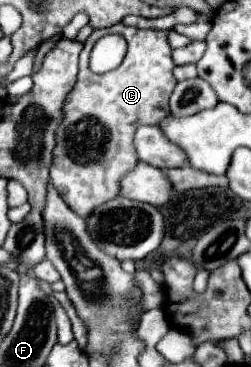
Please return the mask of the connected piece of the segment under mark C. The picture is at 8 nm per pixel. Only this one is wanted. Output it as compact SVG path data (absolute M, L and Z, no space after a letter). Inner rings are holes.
M115 24L95 30L81 50L79 80L63 104L63 120L57 128L51 180L69 208L83 218L99 204L115 198L119 194L121 178L135 168L137 154L133 148L133 134L139 126L131 124L159 124L169 114L167 100L177 80L171 72L175 64L167 42L168 32ZM107 34L121 34L127 40L127 54L119 68L97 76L89 70L89 54L95 42Z

